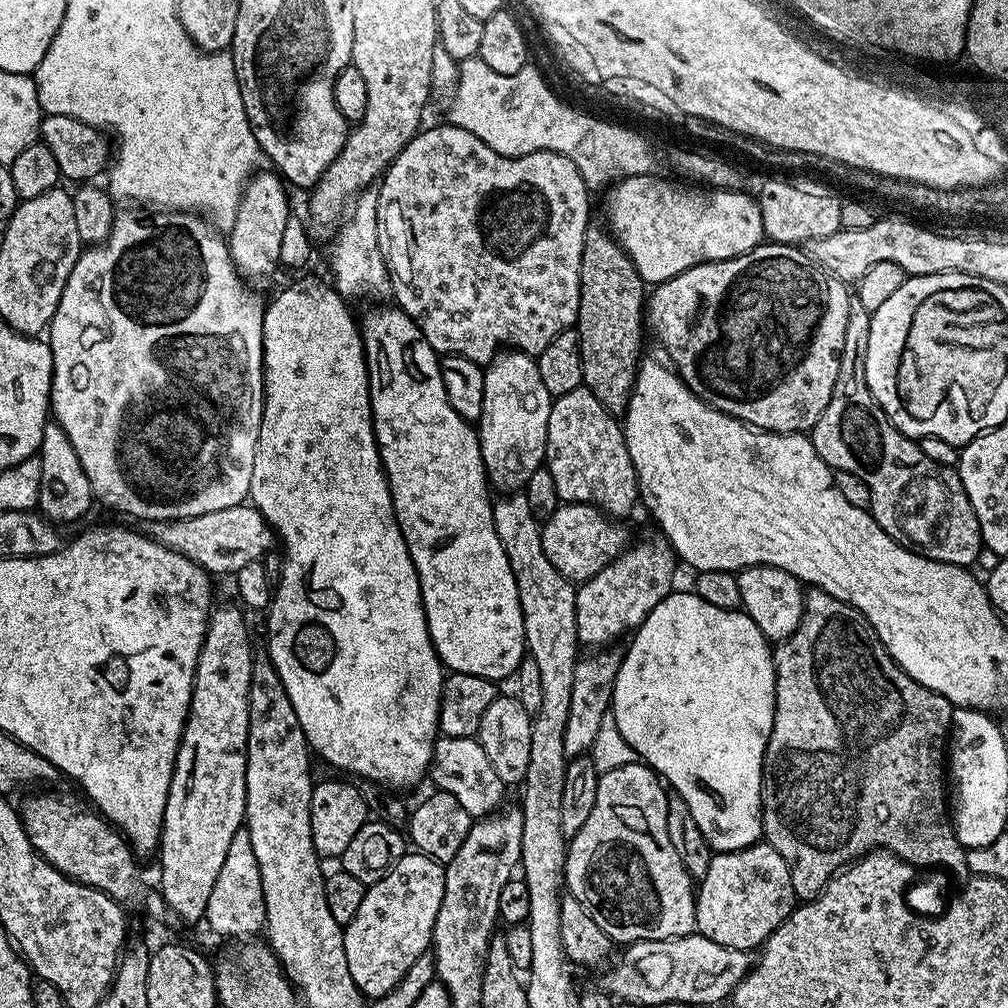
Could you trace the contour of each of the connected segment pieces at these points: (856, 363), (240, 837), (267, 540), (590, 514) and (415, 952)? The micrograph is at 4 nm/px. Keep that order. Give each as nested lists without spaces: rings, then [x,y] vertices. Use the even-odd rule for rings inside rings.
[[[855,298],[849,299],[848,325],[844,349],[840,351],[838,378],[834,382],[834,390],[826,410],[822,410],[818,422],[810,429],[814,450],[818,450],[818,454],[828,463],[829,468],[836,472],[849,472],[862,478],[862,482],[866,482],[870,490],[872,516],[892,540],[931,560],[972,566],[979,558],[980,552],[982,553],[982,541],[978,518],[974,514],[974,506],[970,506],[970,498],[962,486],[959,471],[955,467],[926,458],[919,443],[909,433],[900,431],[880,409],[874,394],[870,394],[870,386],[864,377],[864,359],[870,338],[871,321],[872,317],[866,306],[862,306],[862,302]]]
[[[241,826],[230,841],[222,871],[214,882],[213,893],[204,911],[205,923],[220,936],[248,936],[265,927],[265,895],[262,894],[262,874],[258,874],[258,858],[250,846],[247,827]]]
[[[238,502],[229,508],[216,506],[210,514],[198,514],[185,520],[149,520],[143,525],[142,531],[162,546],[190,558],[216,578],[227,572],[228,575],[235,574],[242,570],[242,566],[263,560],[274,548],[272,528],[262,518],[260,511],[248,502]]]
[[[562,502],[540,525],[542,550],[550,558],[550,566],[566,579],[583,582],[594,578],[602,566],[618,558],[629,547],[628,532],[619,519],[601,512],[594,504],[570,504]]]
[[[405,854],[381,880],[365,887],[358,914],[354,914],[350,923],[343,925],[346,962],[350,965],[350,976],[354,978],[358,990],[364,993],[365,997],[379,998],[386,995],[408,974],[410,966],[414,966],[414,958],[429,951],[434,922],[438,918],[438,906],[442,906],[444,869],[445,865],[431,860],[429,856]]]

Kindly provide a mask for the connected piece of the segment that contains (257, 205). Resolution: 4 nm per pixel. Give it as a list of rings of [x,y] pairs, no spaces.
[[[257,171],[244,186],[244,193],[234,218],[234,226],[227,233],[228,253],[236,271],[245,281],[260,284],[275,274],[281,267],[282,238],[290,219],[288,213],[288,192],[285,181],[275,171]]]

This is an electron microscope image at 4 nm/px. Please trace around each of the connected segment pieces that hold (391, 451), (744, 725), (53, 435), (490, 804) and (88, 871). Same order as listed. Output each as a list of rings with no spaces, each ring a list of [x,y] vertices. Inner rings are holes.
[[[391,306],[392,308],[376,308],[369,314],[365,320],[362,320],[362,335],[364,338],[364,361],[368,363],[368,393],[370,394],[370,406],[372,407],[372,425],[374,426],[374,434],[376,435],[376,445],[380,448],[380,461],[384,467],[384,473],[388,479],[388,489],[392,495],[392,505],[394,506],[394,514],[396,515],[396,521],[398,526],[402,530],[402,538],[406,542],[408,547],[408,553],[410,558],[414,562],[416,567],[416,573],[420,579],[420,593],[424,599],[424,613],[428,619],[428,633],[432,639],[432,645],[436,647],[436,655],[440,657],[445,669],[453,672],[465,672],[466,674],[478,674],[482,678],[491,680],[493,682],[501,682],[507,678],[515,677],[516,672],[520,668],[520,663],[526,655],[526,645],[524,643],[524,619],[522,618],[522,606],[520,605],[520,599],[518,598],[518,586],[516,585],[516,579],[514,574],[510,570],[510,562],[506,558],[506,550],[502,550],[502,542],[498,542],[498,534],[494,530],[494,518],[492,517],[492,506],[494,503],[493,497],[488,497],[490,493],[490,483],[488,481],[488,475],[484,470],[483,458],[480,453],[480,440],[477,436],[477,429],[473,427],[469,421],[456,413],[454,406],[450,406],[450,398],[446,398],[446,386],[442,382],[442,374],[440,373],[440,360],[438,359],[438,353],[432,349],[430,342],[426,342],[426,338],[422,334],[422,330],[418,330],[418,326],[412,321],[407,314],[398,306]]]
[[[688,590],[688,592],[673,591],[671,596],[658,602],[658,606],[654,606],[654,610],[650,610],[647,618],[641,622],[639,628],[635,629],[631,640],[632,645],[629,646],[628,653],[626,651],[623,653],[620,662],[610,709],[614,722],[618,722],[618,730],[622,730],[622,738],[626,738],[626,742],[630,742],[630,746],[634,746],[637,757],[649,768],[659,773],[670,788],[670,783],[672,783],[671,791],[682,797],[686,806],[690,806],[690,814],[694,814],[694,822],[698,822],[698,830],[702,830],[713,853],[737,852],[757,843],[764,831],[764,799],[762,798],[764,755],[770,738],[770,730],[774,726],[774,706],[776,705],[776,675],[772,661],[773,645],[764,637],[762,630],[758,630],[758,626],[754,626],[754,622],[749,618],[747,612],[719,609],[718,606],[704,601],[692,590]]]
[[[55,422],[44,425],[42,442],[38,453],[40,461],[40,499],[39,511],[57,526],[72,524],[80,520],[94,505],[90,478],[86,478],[86,470],[82,470],[82,462],[78,462],[78,453],[70,446],[70,438],[66,430]]]
[[[441,735],[432,749],[430,780],[442,792],[454,794],[458,802],[462,802],[462,810],[466,810],[473,818],[489,816],[505,803],[506,786],[502,778],[498,778],[494,766],[490,766],[490,758],[486,758],[486,750],[482,750],[479,739],[450,738]],[[504,800],[504,801],[503,801]]]
[[[52,790],[30,797],[24,808],[22,804],[24,829],[28,831],[30,842],[39,856],[49,860],[64,876],[105,892],[117,902],[144,900],[144,910],[154,921],[174,924],[175,916],[159,889],[154,886],[148,888],[140,881],[140,872],[136,869],[137,857],[123,835],[79,795],[48,791]]]

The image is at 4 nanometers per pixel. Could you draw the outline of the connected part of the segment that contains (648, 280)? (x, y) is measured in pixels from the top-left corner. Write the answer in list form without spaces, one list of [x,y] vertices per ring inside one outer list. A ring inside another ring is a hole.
[[[649,174],[646,176],[626,176],[611,185],[612,193],[608,196],[608,224],[615,241],[624,249],[624,253],[632,259],[632,262],[638,274],[644,280],[645,285],[655,286],[666,282],[670,278],[674,278],[678,274],[682,274],[682,270],[690,270],[690,266],[695,264],[705,264],[711,260],[725,260],[726,258],[734,258],[746,254],[750,250],[754,250],[765,239],[764,227],[762,226],[762,214],[760,213],[759,203],[755,199],[752,200],[744,193],[744,190],[727,190],[724,188],[705,188],[703,186],[684,186],[688,188],[679,188],[676,184],[671,184],[668,180],[663,180],[657,174]]]

